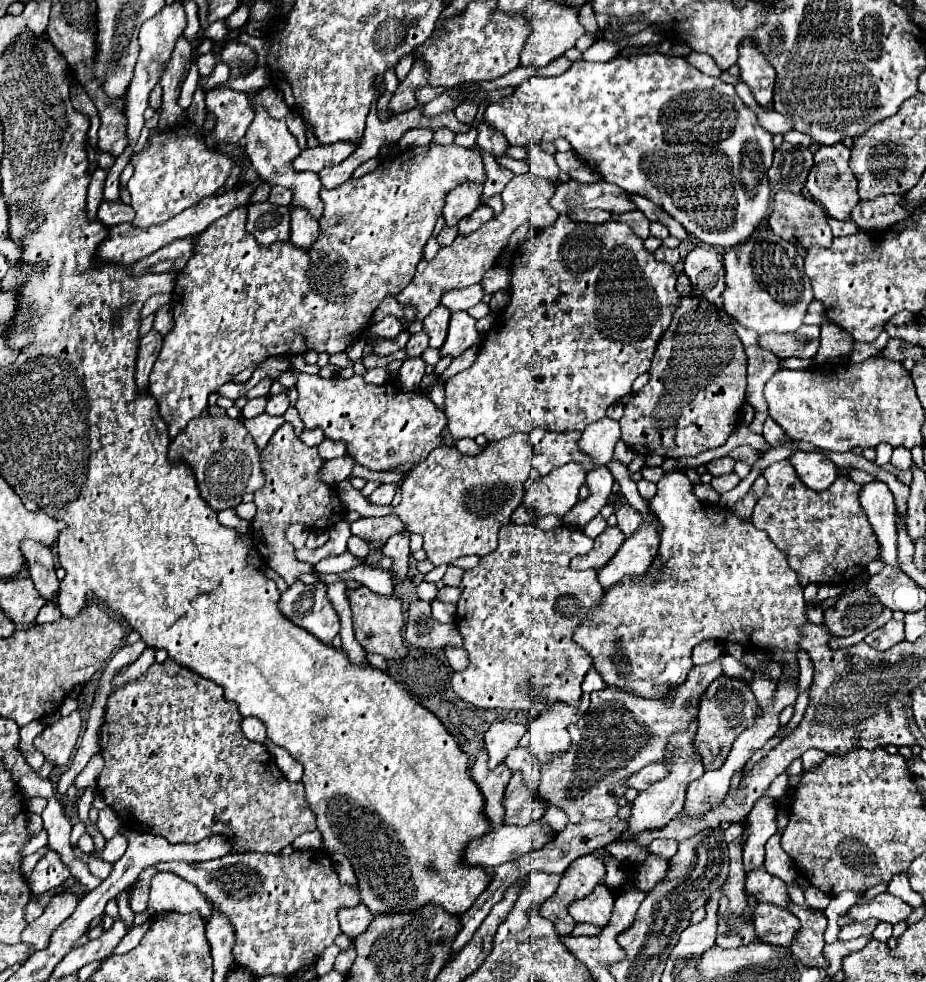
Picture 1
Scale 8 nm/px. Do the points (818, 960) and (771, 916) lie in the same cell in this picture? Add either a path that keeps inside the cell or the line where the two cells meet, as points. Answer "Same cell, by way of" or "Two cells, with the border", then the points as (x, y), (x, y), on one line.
Two cells, with the border (787, 908), (800, 921), (799, 933), (796, 936), (796, 939), (790, 948)

